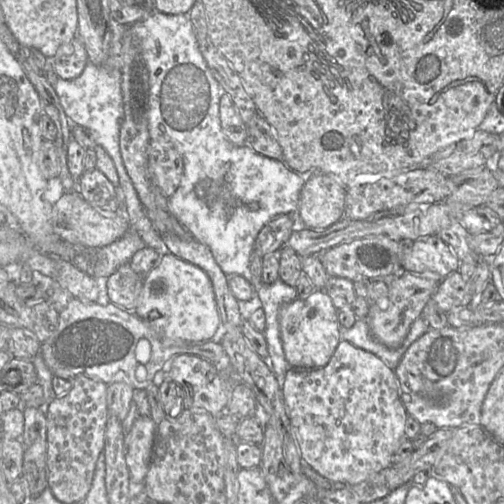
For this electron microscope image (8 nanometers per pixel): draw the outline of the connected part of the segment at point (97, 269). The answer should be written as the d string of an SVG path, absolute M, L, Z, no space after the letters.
M129 229L124 236L107 246L76 251L70 261L93 278L108 278L121 265L129 263L132 256L144 247L146 245L138 233Z

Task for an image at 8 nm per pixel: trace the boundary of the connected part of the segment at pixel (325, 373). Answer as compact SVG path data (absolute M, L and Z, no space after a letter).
M341 338L329 362L321 368L289 368L281 382L287 413L294 428L301 459L332 485L356 485L391 464L391 457L406 438L408 413L401 401L393 369L371 352Z

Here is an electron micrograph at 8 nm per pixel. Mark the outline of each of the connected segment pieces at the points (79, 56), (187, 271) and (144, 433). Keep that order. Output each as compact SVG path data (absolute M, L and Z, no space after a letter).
M76 35L71 41L61 45L52 58L57 76L64 80L78 77L88 63L88 56L81 39Z
M171 253L161 255L161 261L144 278L135 314L170 339L189 342L211 340L221 323L212 282L200 267Z
M137 416L126 449L126 464L134 485L144 485L152 458L157 425L150 416Z

